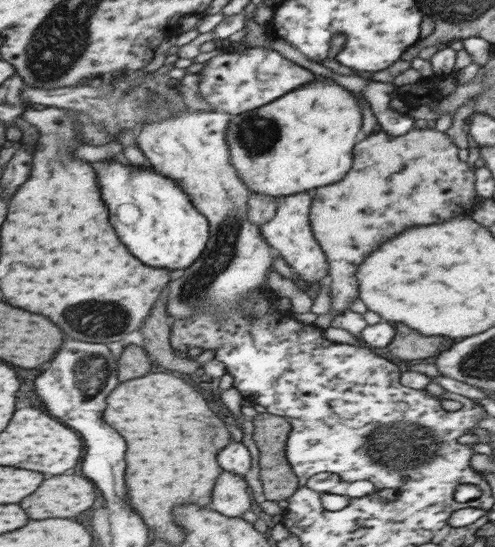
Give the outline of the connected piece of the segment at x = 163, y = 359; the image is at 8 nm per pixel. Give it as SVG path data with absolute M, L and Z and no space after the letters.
M158 301L146 319L142 329L143 349L152 363L157 364L157 369L168 371L182 371L182 373L194 373L200 365L194 358L180 358L174 354L171 347L171 320L164 301Z

